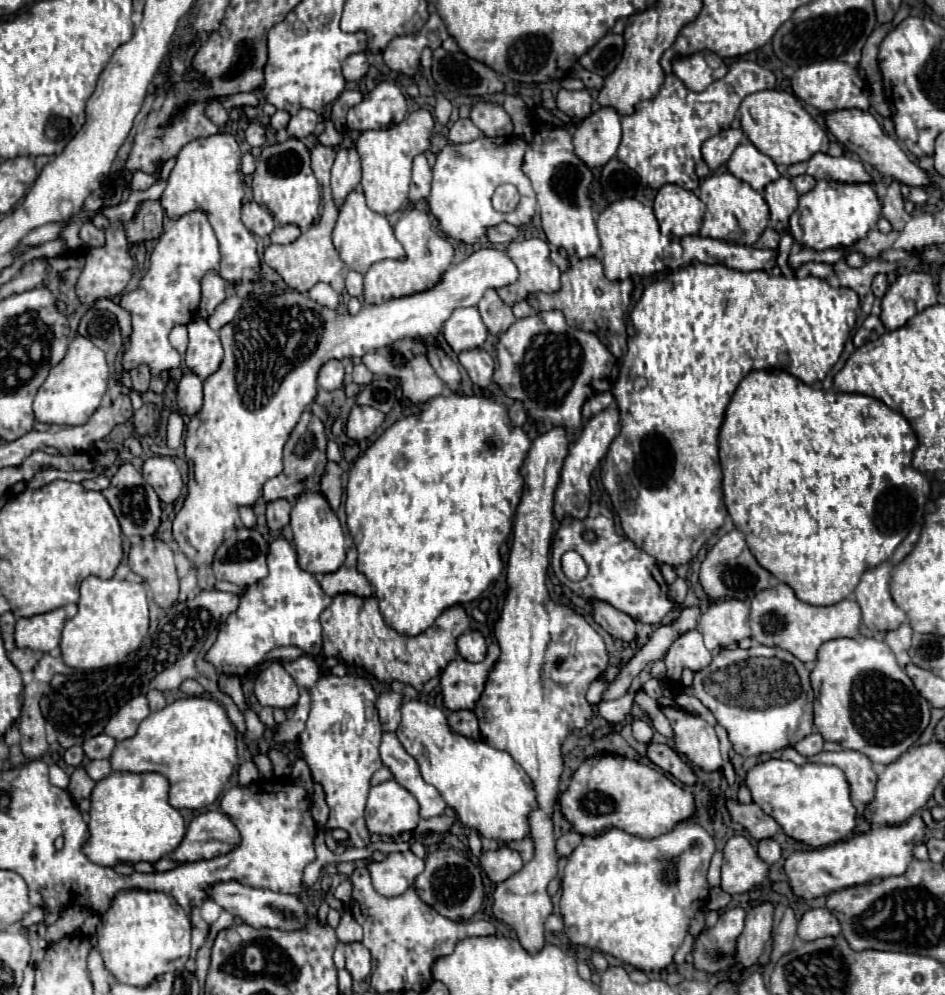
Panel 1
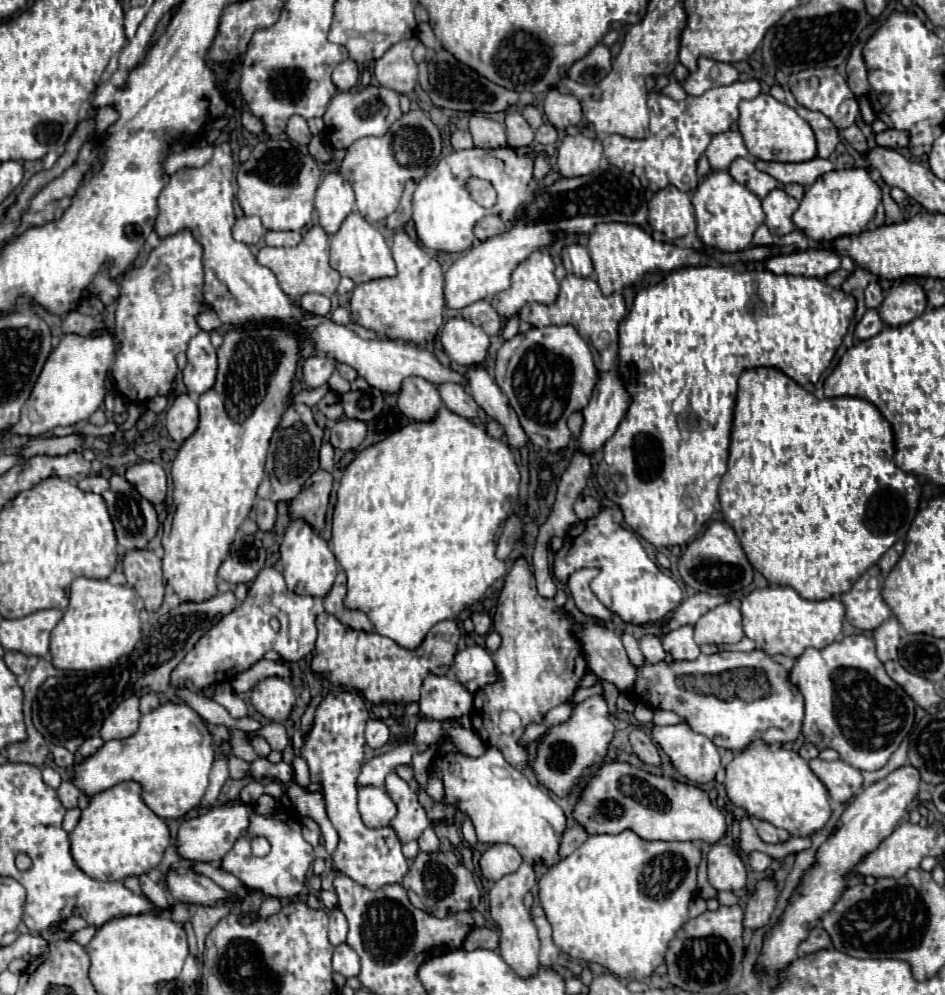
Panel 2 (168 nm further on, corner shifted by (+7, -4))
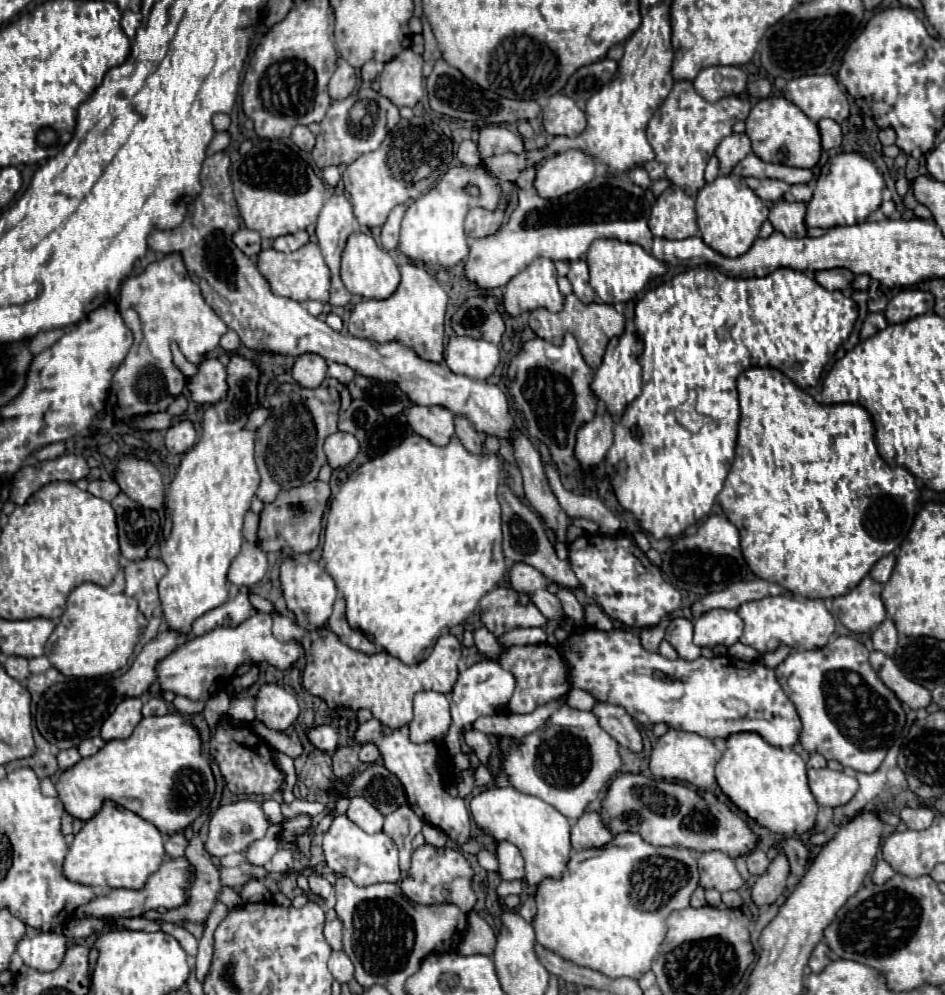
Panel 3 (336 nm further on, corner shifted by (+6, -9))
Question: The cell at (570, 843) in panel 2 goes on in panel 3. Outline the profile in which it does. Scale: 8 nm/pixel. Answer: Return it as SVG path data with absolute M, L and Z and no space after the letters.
M598 812L582 814L578 822L572 826L572 836L574 836L574 850L600 848L614 838L614 834L602 824Z

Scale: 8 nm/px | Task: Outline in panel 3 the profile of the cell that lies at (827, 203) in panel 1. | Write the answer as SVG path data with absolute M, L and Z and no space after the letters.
M842 152L824 166L824 170L816 182L814 196L808 202L806 226L826 230L826 228L834 228L834 226L860 224L860 222L868 220L868 216L880 208L882 188L884 188L884 178L868 158L864 158L856 152Z

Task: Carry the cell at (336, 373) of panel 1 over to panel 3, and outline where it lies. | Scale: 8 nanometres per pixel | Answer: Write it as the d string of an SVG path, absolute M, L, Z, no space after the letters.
M302 354L292 368L294 380L304 388L318 388L328 374L328 364L318 354Z

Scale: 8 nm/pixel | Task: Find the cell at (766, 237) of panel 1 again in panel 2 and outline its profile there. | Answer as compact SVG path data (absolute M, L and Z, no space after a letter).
M761 225L757 231L755 231L755 237L753 237L753 245L771 245L773 243L773 235L769 233L769 229L765 225Z

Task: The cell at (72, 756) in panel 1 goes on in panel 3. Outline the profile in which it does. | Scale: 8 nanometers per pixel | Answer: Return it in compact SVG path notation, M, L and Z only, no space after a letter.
M76 748L62 750L62 752L58 754L58 766L60 766L62 770L68 770L68 768L72 768L80 758L82 758L82 756L78 754L78 750L76 750Z

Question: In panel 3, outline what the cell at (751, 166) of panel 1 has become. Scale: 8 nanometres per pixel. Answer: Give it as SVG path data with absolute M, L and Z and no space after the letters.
M744 178L746 186L752 188L756 196L760 196L764 202L776 202L784 196L784 192L790 190L790 186L782 180L770 180L770 178Z

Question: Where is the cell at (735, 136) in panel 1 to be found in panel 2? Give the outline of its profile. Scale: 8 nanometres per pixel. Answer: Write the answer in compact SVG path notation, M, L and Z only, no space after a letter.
M739 131L719 133L707 147L707 159L713 171L727 171L737 157L749 157L749 151Z

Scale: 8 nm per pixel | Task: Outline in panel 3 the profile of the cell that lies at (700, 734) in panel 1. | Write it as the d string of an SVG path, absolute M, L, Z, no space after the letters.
M670 728L654 744L652 758L650 758L650 770L658 778L682 780L682 782L690 782L692 786L696 786L700 790L708 790L716 782L714 770L716 770L716 764L720 760L720 754L722 752L718 752L716 746L708 738L702 738L698 734L690 734L690 732L682 732L682 730L672 730Z

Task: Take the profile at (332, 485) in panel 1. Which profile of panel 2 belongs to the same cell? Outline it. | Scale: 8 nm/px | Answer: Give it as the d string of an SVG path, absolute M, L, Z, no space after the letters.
M315 471L301 489L299 497L289 501L289 519L303 519L313 527L313 531L319 533L325 527L325 511L329 505L331 485L333 477L327 471Z

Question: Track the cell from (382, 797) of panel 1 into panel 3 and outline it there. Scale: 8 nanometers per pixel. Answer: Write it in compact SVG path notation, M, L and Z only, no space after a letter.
M352 798L350 800L350 806L348 806L348 812L350 820L354 824L358 824L364 832L368 834L374 834L374 832L382 832L382 826L384 826L384 816L380 814L380 810L376 810L376 806L372 806L366 798Z

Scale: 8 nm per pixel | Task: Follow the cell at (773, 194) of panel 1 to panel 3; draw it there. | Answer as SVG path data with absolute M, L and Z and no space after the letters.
M778 200L772 204L768 220L772 222L774 230L784 234L786 238L804 238L806 236L804 214L806 214L806 204Z

